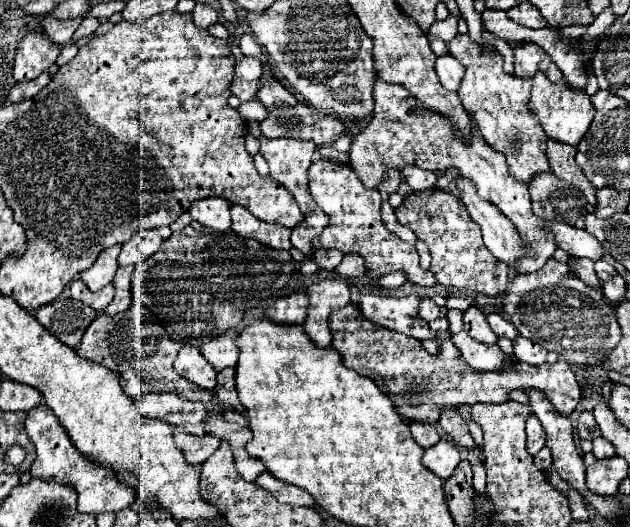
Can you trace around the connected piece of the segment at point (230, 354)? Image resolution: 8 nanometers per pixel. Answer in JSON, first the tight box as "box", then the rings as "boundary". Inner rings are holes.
{"box":[199,328,239,371],"boundary":[[[234,328],[227,330],[217,337],[211,337],[209,341],[205,341],[199,351],[203,353],[203,357],[213,365],[215,371],[221,371],[225,367],[235,367],[237,365],[237,357],[239,357],[239,349],[235,345],[235,337],[239,333]]]}

